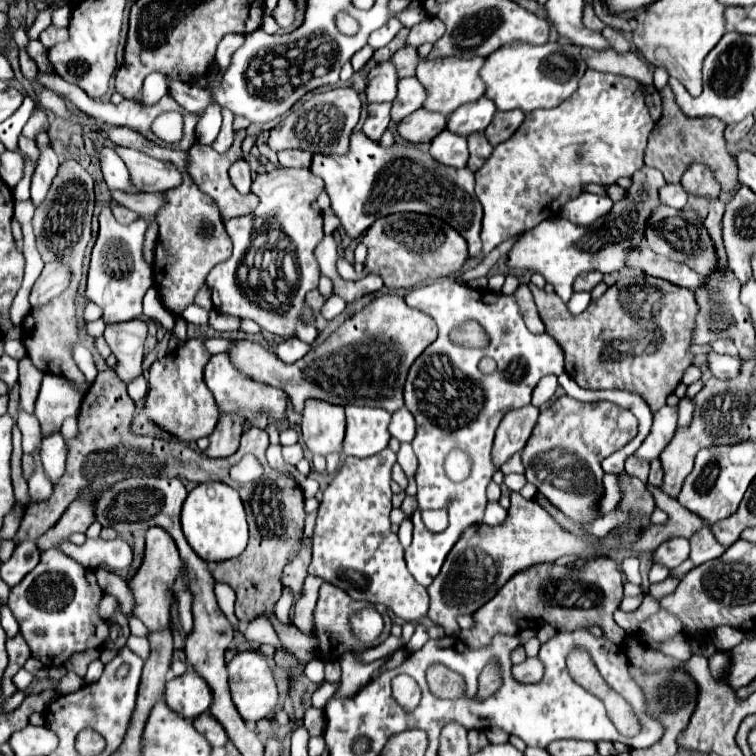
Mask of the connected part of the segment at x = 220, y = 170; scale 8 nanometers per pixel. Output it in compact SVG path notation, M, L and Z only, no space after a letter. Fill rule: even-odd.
M237 131L235 133L235 143L233 147L227 151L227 153L217 153L211 145L203 145L203 143L195 143L187 153L189 153L189 159L187 159L187 173L191 173L191 179L209 195L215 199L215 203L219 205L219 211L221 211L221 219L227 221L231 217L241 217L241 215L247 215L251 213L255 207L257 207L257 197L251 193L251 195L241 195L233 183L231 183L231 177L229 177L229 167L243 157L241 153L241 143L245 139L245 131Z

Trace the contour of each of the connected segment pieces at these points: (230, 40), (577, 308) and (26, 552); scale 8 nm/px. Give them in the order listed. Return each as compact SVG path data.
M227 35L219 47L217 47L217 67L219 71L227 71L229 65L231 65L231 57L233 53L245 43L245 37L243 35Z
M587 291L573 293L573 297L569 299L567 307L569 307L569 311L571 311L573 315L577 315L577 313L581 313L581 311L583 311L583 309L589 305L589 301L591 301L591 295L589 295Z
M21 541L15 547L11 559L1 563L1 579L9 587L13 587L15 583L19 583L39 563L41 553L43 551L37 547L35 541Z

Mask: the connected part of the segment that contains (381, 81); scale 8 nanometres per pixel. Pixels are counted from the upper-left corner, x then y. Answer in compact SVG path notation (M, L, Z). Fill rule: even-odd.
M391 61L377 63L367 75L367 99L369 103L383 103L383 101L393 101L397 95L397 69Z

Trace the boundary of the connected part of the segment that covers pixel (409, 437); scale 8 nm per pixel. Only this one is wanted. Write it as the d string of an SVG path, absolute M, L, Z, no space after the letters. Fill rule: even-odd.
M401 407L399 411L393 413L391 423L389 423L389 433L391 437L399 439L401 443L411 443L415 437L415 419L409 413L407 407Z

